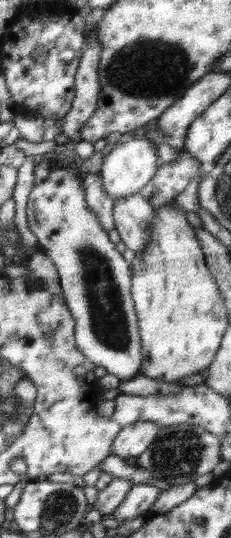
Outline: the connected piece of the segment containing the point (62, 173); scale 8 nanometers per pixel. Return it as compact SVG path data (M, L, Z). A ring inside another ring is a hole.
M76 156L69 166L56 167L39 185L35 185L28 197L26 207L29 230L57 268L59 286L66 306L75 319L74 336L77 348L96 366L103 366L109 374L126 381L139 379L141 370L142 340L139 336L137 317L132 299L132 263L129 263L109 239L108 230L101 227L99 217L85 201L83 179L79 177L79 159Z

